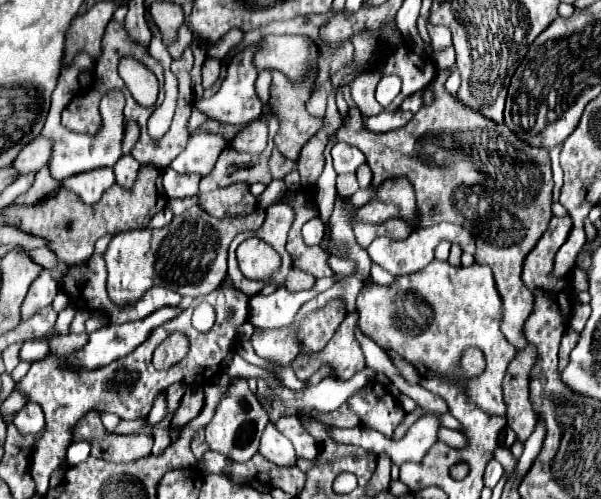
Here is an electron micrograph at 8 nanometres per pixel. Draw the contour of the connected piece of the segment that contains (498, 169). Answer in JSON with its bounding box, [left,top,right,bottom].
[328,70,552,348]

